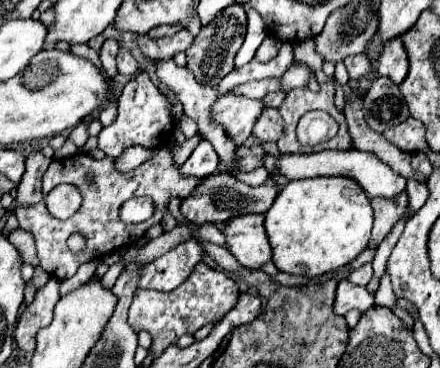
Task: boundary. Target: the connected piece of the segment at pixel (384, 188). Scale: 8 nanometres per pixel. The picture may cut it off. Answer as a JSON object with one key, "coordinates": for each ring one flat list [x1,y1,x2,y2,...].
{"coordinates":[[350,148,350,150,320,150,320,152,310,152,310,154,282,154,280,160,266,154,264,166,270,172,280,168,280,172,284,176,288,176,290,180,316,178,316,176,348,176,348,178,354,178,366,190,368,196,378,196,378,198,396,198,406,188,406,180,400,174,396,174,390,166,380,162,380,158,376,158,376,154,368,154,368,152,362,152,362,150,356,150,356,148]]}

